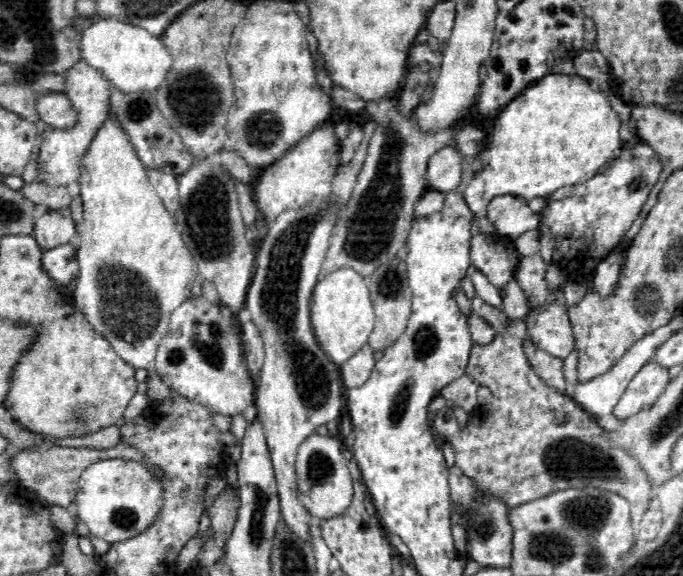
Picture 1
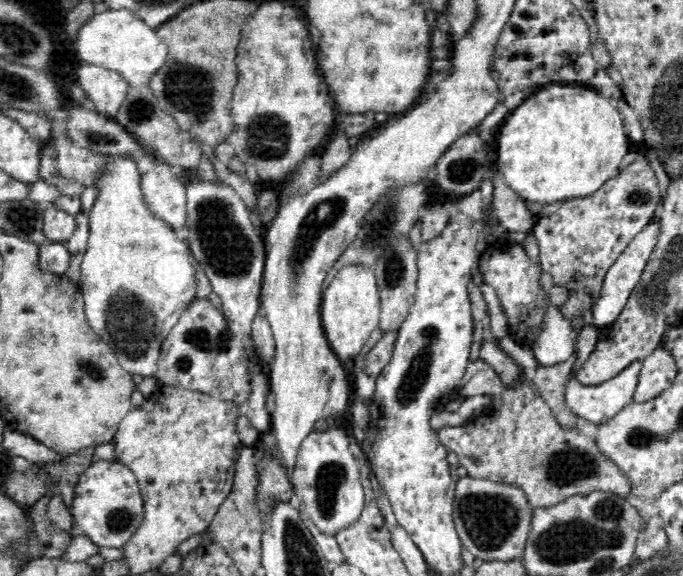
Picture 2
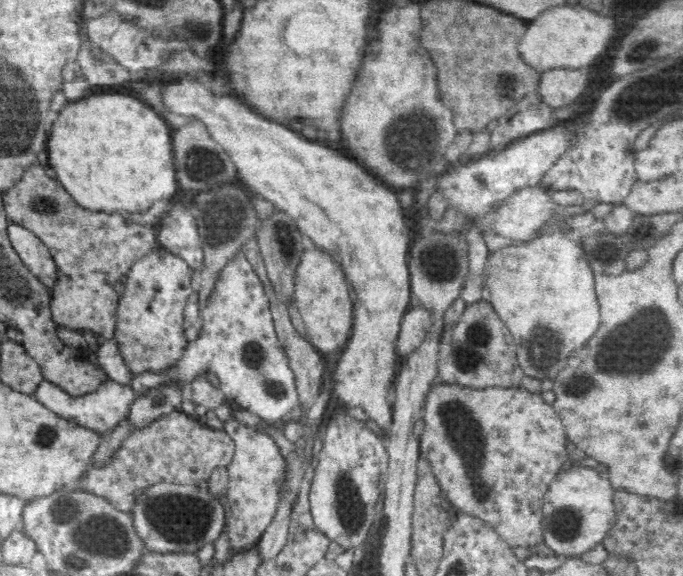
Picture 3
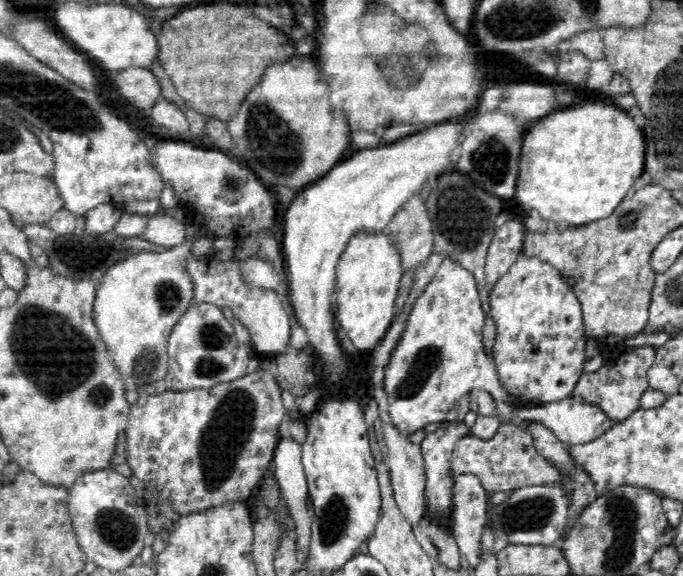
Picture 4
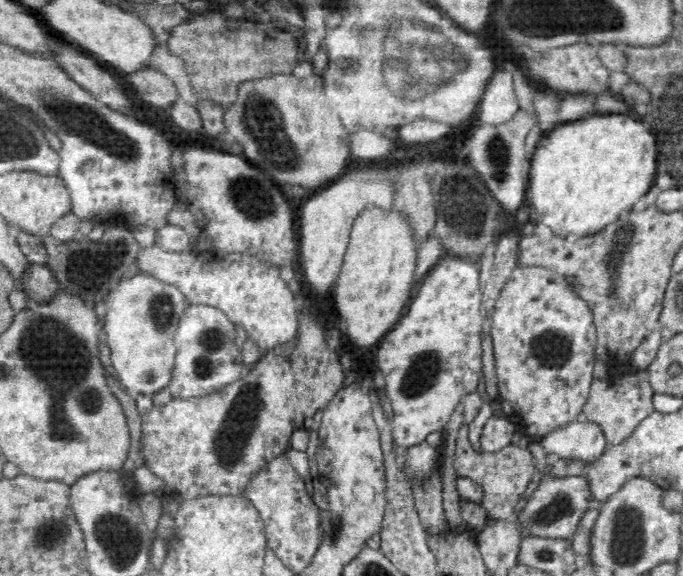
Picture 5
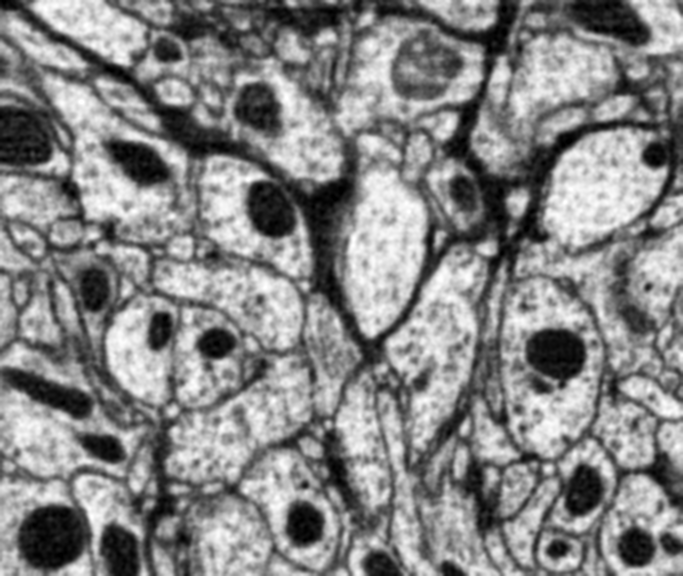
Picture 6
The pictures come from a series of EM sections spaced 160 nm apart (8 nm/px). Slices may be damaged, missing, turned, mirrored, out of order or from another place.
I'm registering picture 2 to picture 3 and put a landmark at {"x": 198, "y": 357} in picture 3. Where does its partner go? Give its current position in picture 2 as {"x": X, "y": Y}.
{"x": 484, "y": 357}

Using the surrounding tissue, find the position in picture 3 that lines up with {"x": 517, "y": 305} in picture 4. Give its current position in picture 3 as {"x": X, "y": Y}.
{"x": 165, "y": 305}

